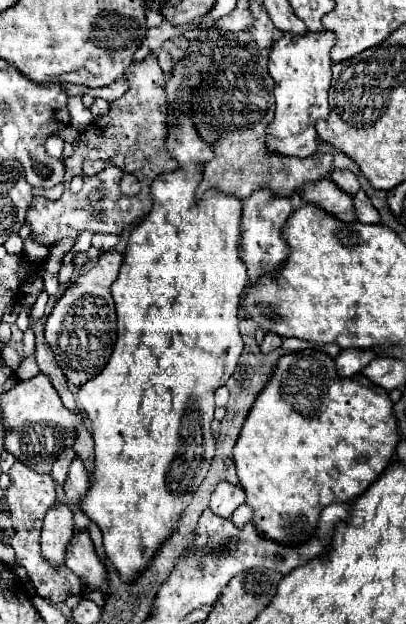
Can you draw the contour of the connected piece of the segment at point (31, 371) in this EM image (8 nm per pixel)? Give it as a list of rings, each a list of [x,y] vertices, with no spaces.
[[[31,355],[31,357],[27,357],[27,359],[21,361],[19,371],[17,371],[17,377],[19,377],[19,379],[31,379],[31,377],[35,377],[35,375],[39,375],[39,367],[37,367],[37,363],[35,363],[35,357]]]

